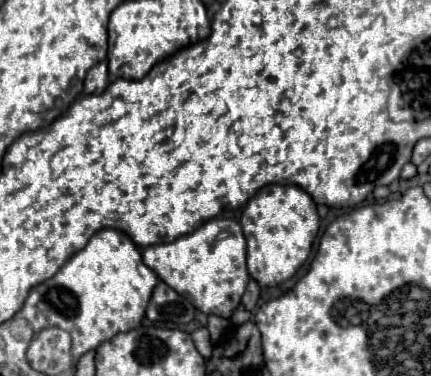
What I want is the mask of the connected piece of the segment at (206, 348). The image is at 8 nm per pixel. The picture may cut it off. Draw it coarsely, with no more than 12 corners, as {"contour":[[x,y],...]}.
{"contour":[[206,327],[197,329],[191,338],[204,359],[212,355]]}

